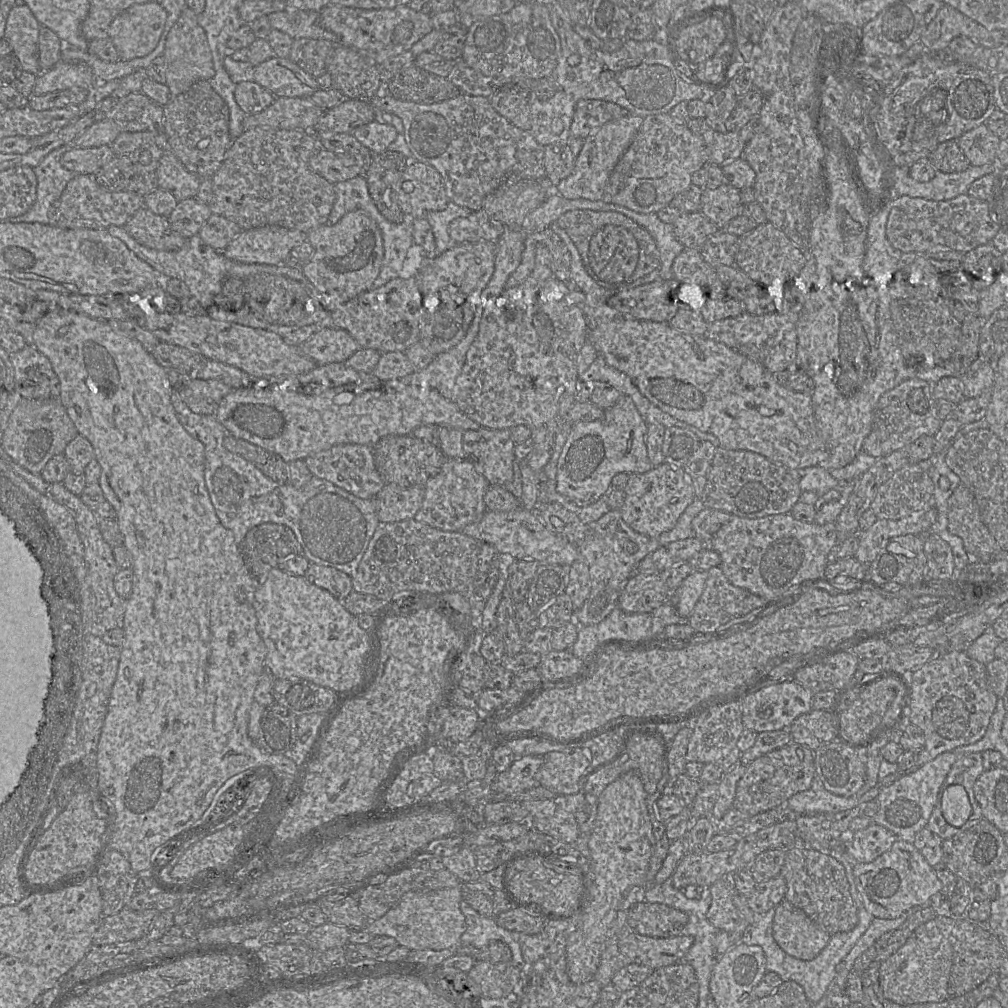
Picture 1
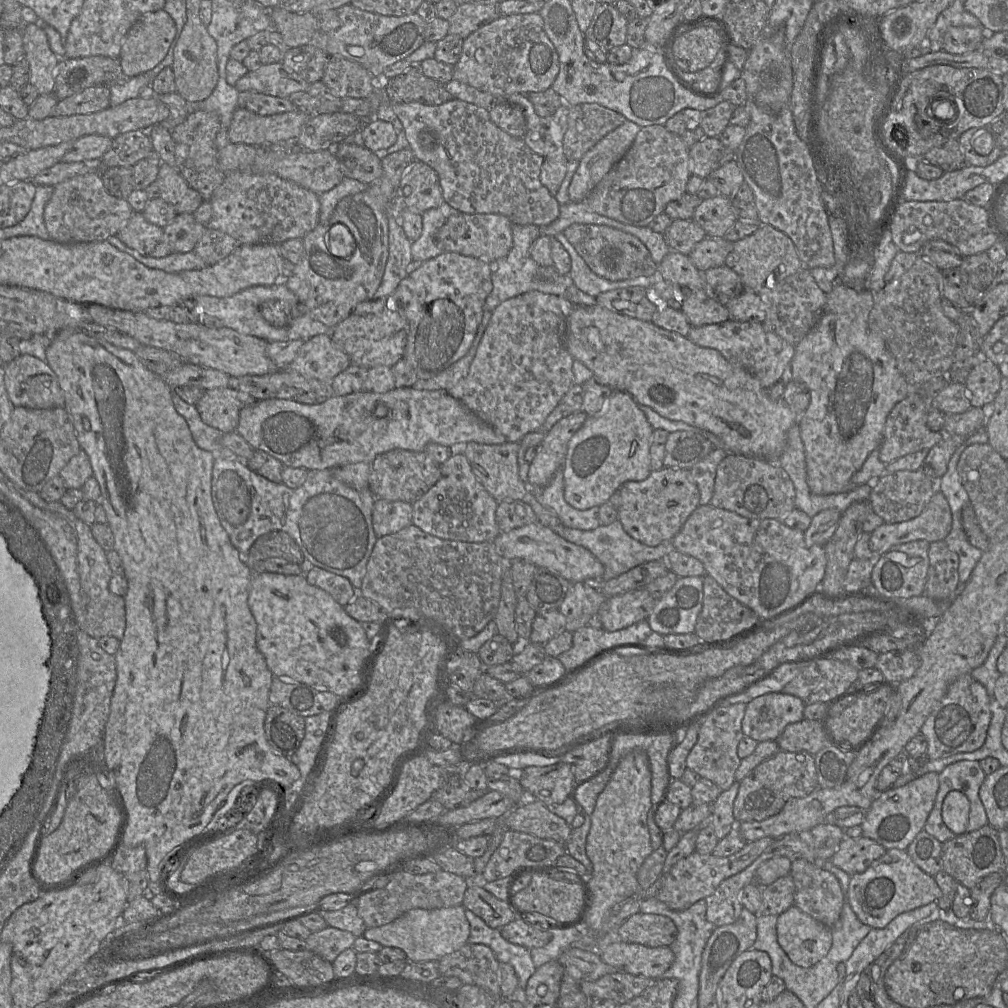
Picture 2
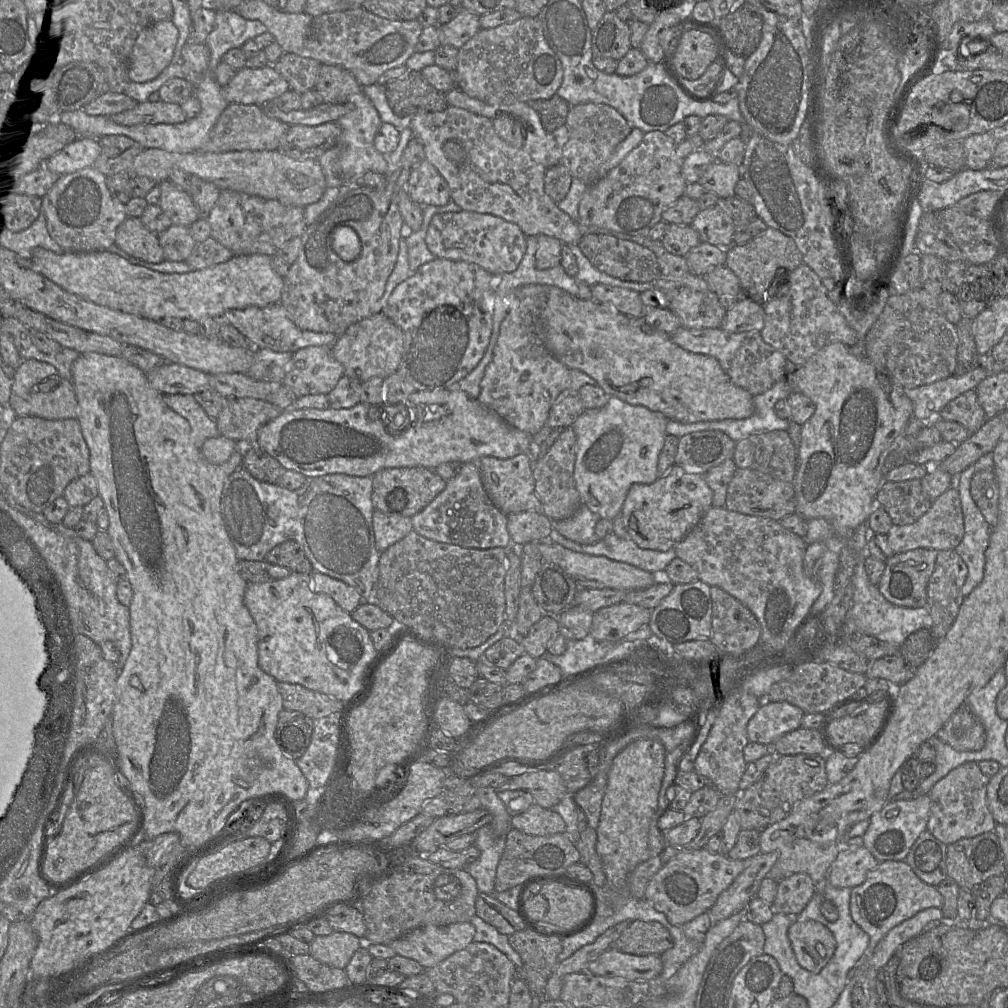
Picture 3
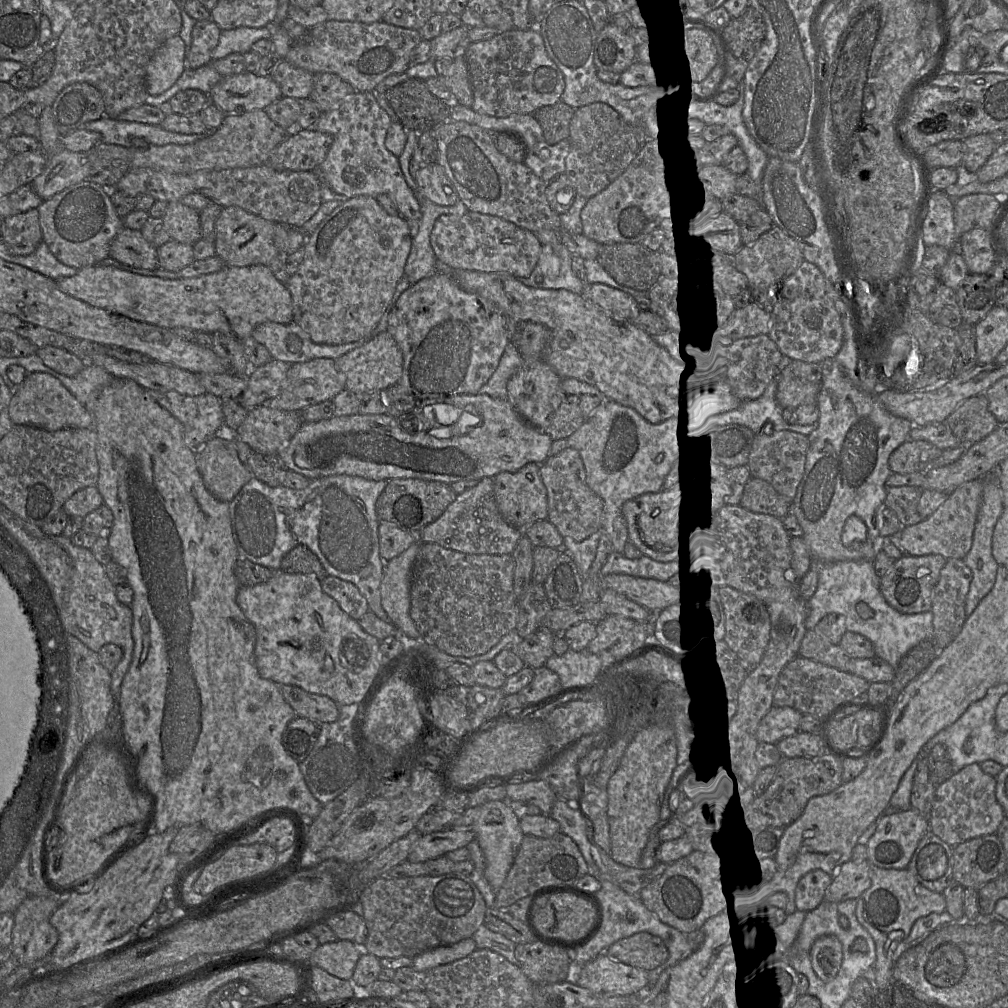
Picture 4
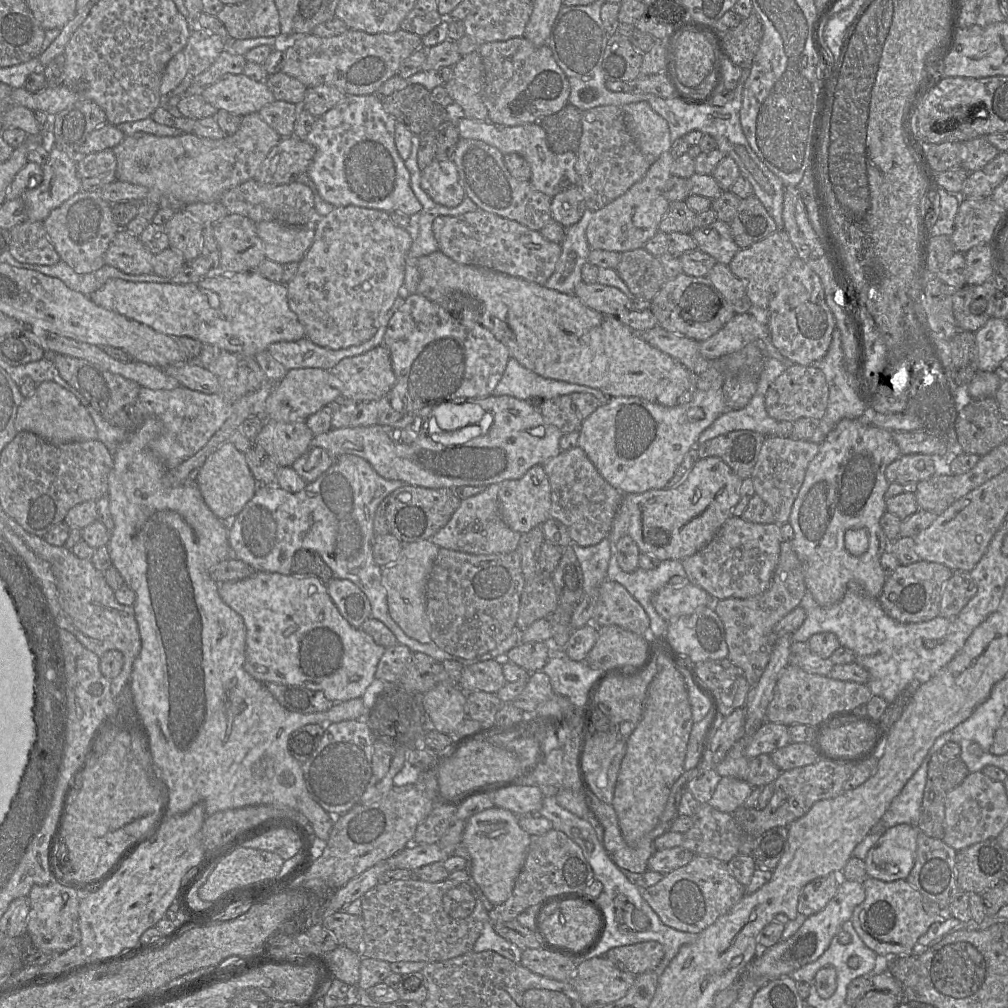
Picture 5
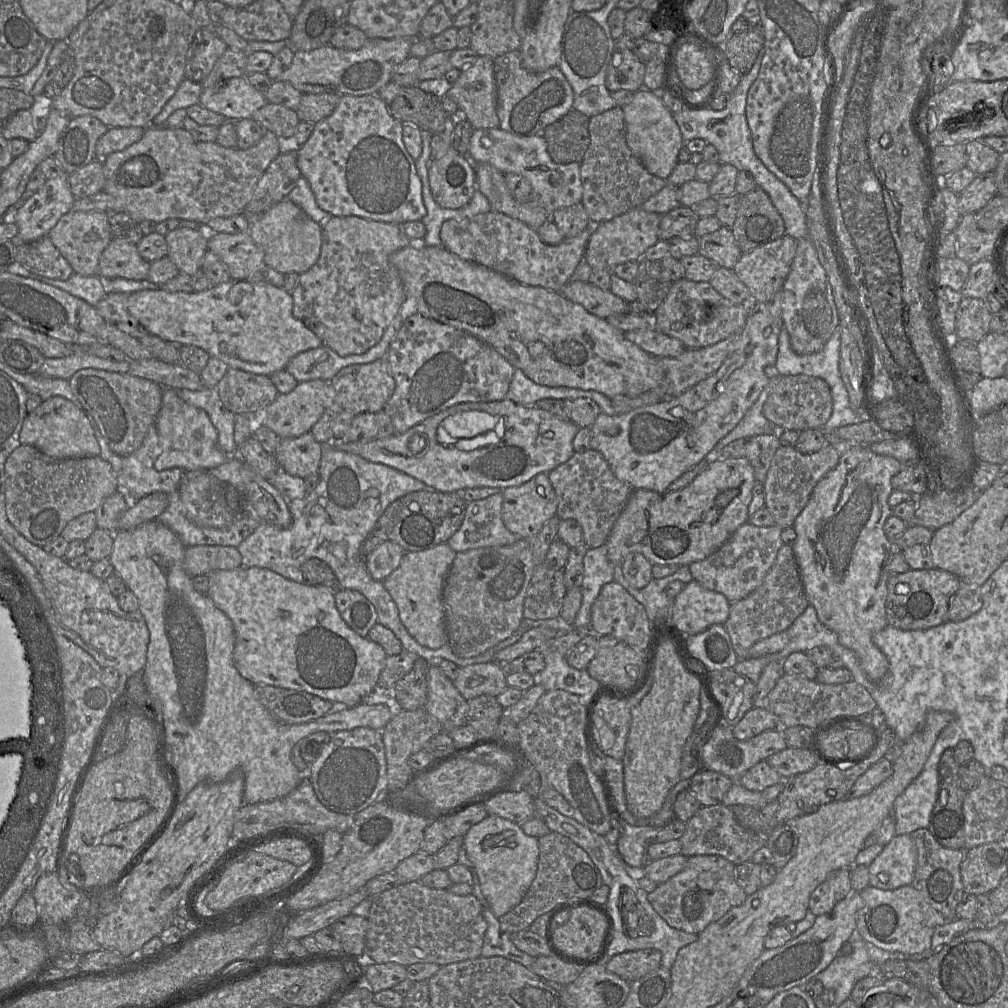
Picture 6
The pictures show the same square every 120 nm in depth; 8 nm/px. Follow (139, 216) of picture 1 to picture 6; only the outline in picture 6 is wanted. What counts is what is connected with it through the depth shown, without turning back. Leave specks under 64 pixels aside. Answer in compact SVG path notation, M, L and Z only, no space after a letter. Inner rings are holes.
M126 237L112 238L102 252L98 264L98 276L144 280L147 278L151 262L144 260L137 246Z

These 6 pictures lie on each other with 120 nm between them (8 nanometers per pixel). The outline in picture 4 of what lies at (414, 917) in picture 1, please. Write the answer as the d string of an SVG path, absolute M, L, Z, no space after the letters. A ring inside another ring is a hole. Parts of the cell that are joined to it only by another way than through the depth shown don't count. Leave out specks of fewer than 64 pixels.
M473 937L463 939L455 944L439 946L415 956L413 968L416 971L428 971L440 965L462 959L477 949Z

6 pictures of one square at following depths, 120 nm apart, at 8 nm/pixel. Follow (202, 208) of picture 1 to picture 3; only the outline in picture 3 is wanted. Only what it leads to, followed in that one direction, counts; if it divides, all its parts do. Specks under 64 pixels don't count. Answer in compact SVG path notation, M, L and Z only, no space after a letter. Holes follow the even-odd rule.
M175 224L158 234L158 240L165 260L173 262L187 260L197 244L189 227Z

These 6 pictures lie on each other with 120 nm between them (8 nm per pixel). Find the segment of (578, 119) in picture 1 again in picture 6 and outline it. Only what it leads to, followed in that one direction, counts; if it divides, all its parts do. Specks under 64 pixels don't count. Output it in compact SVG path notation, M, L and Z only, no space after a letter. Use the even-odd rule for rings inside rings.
M616 106L591 117L589 135L590 144L580 174L583 186L582 204L593 223L602 223L641 207L666 186L667 181L652 175L628 147L622 107Z

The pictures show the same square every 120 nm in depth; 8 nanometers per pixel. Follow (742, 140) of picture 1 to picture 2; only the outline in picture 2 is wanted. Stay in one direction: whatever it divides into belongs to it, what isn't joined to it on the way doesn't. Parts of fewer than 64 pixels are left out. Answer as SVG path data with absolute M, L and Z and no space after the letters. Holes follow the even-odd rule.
M719 137L697 141L689 150L689 170L703 179L724 164L735 159L735 151L727 148Z

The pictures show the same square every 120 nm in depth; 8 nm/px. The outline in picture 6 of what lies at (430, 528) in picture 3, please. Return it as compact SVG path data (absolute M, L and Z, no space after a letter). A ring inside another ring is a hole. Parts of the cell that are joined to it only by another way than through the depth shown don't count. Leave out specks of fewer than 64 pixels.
M501 493L467 503L463 522L449 538L447 544L458 553L483 547L505 546L516 542L518 537L503 523L502 506Z

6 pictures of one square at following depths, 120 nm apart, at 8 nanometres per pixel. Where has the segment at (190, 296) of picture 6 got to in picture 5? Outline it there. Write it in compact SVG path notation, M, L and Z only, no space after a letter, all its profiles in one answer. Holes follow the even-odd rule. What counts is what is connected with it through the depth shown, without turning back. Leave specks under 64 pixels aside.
M256 270L235 274L214 271L198 282L170 284L158 282L132 282L120 278L109 279L90 296L96 305L138 321L157 332L171 336L186 336L203 344L213 344L221 350L254 357L275 342L292 342L306 337L304 326L290 309L286 284L273 282Z

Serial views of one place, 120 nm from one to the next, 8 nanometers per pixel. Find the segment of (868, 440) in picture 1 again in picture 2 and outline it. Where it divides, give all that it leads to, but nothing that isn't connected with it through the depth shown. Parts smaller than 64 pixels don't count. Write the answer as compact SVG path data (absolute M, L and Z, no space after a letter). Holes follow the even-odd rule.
M921 387L898 402L887 416L884 428L884 437L879 446L879 459L888 464L907 454L920 450L929 450L944 438L944 432L935 432L927 427L927 418L931 410L928 397L921 391Z

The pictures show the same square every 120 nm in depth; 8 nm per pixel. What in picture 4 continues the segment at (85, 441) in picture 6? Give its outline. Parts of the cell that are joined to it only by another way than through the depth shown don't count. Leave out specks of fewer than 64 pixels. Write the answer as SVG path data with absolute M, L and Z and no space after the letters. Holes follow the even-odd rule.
M32 372L13 393L9 416L14 425L31 425L48 431L64 428L93 428L93 416L54 376Z

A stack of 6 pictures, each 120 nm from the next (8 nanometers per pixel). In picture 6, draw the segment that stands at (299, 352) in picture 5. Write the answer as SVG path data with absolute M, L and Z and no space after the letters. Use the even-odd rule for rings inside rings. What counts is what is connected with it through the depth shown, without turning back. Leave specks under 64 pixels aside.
M394 318L387 326L380 341L363 354L341 357L334 350L320 346L297 354L288 363L287 370L298 382L310 380L331 381L344 367L368 364L386 356L389 345L405 320Z

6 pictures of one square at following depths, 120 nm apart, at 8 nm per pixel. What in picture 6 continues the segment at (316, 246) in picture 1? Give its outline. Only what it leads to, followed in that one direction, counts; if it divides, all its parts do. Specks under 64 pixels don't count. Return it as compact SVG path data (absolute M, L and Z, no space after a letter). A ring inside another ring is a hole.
M331 216L322 224L322 245L317 262L309 270L300 274L297 286L291 292L293 298L293 316L299 319L322 340L322 346L334 350L341 357L365 353L380 341L387 326L394 320L399 312L401 304L406 298L402 279L398 270L391 264L390 256L394 252L413 243L414 242L405 234L401 225L374 221L357 216Z

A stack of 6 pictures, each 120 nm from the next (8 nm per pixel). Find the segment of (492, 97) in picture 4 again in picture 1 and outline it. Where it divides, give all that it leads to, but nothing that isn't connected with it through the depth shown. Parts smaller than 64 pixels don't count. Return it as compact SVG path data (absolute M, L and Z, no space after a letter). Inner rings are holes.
M517 3L509 12L478 20L468 28L461 59L492 79L494 91L513 80L540 79L552 75L561 53L560 39L550 18L549 6Z

